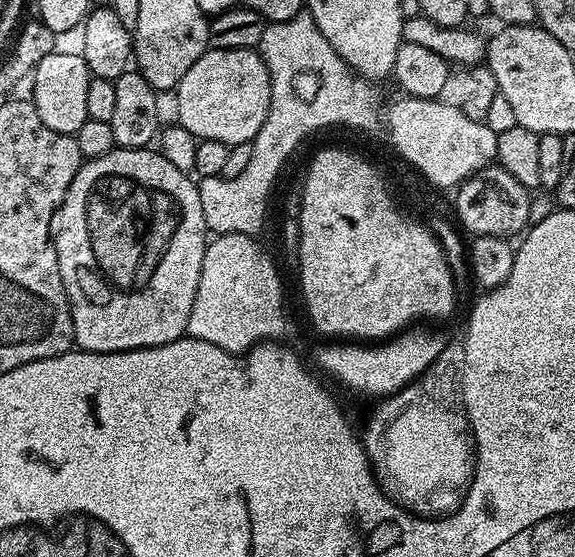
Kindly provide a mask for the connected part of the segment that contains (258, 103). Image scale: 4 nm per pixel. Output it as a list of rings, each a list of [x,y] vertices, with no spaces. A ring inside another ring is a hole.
[[[208,48],[177,84],[178,122],[197,139],[218,141],[230,147],[247,145],[263,127],[271,103],[269,69],[256,48]]]

